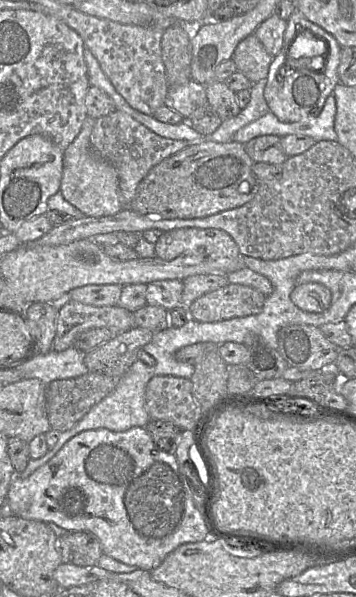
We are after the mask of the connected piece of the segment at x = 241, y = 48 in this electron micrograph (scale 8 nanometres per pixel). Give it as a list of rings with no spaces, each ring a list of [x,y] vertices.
[[[252,33],[238,44],[232,59],[237,67],[237,72],[245,75],[254,84],[267,78],[273,56]]]

